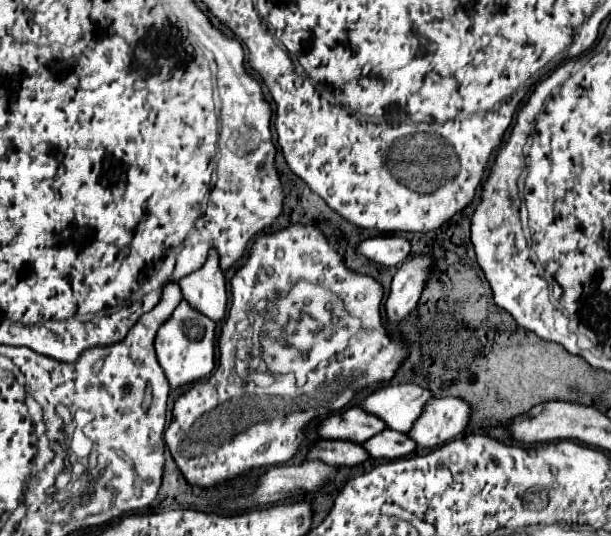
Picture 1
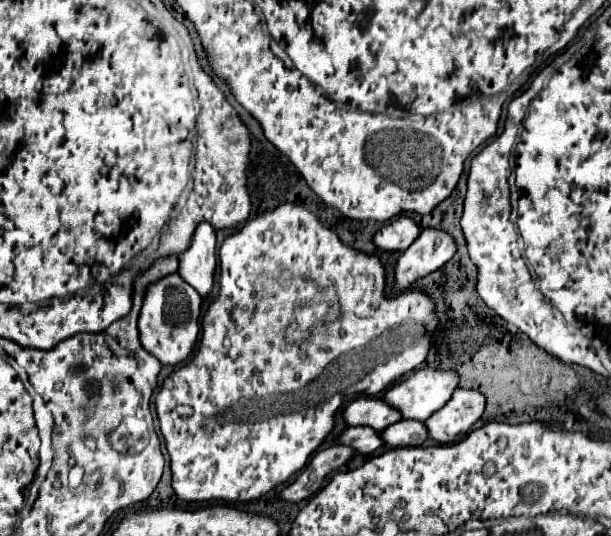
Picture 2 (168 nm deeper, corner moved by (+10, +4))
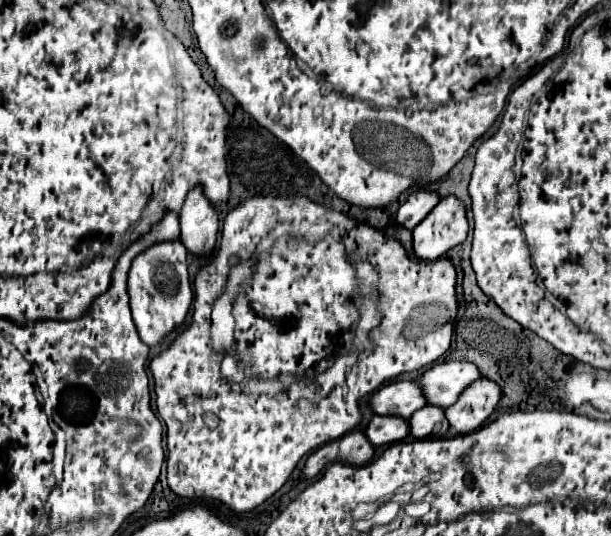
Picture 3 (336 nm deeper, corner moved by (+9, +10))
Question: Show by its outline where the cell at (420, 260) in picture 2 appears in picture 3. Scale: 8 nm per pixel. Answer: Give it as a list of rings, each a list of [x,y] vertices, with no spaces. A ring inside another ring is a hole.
[[[444,197],[412,231],[414,253],[418,259],[440,259],[468,235],[466,207],[458,197]]]

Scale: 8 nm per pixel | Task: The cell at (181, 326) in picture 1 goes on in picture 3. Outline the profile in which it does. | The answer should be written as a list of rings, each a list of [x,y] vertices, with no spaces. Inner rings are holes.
[[[180,239],[160,241],[142,251],[138,257],[134,257],[130,265],[128,295],[130,295],[132,319],[136,323],[140,339],[150,347],[162,343],[162,339],[174,329],[180,329],[188,315],[192,303],[192,287],[188,279],[186,255],[188,251]]]

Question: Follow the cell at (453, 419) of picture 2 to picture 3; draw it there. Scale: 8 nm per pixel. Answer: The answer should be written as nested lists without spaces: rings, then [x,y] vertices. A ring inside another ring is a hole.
[[[490,379],[472,383],[460,399],[446,409],[446,419],[456,433],[472,433],[482,427],[502,399],[502,389]]]

